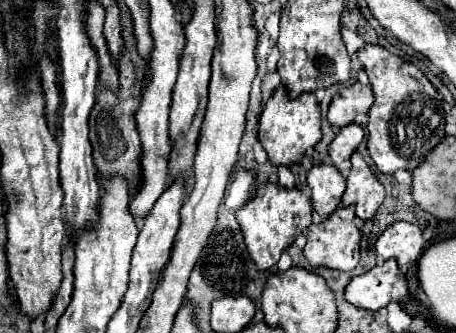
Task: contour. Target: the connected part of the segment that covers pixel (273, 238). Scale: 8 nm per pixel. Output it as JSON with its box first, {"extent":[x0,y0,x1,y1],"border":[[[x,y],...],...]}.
{"extent":[237,184,311,270],"border":[[[261,184],[255,190],[255,196],[237,210],[237,222],[241,226],[245,246],[251,260],[259,270],[269,270],[279,262],[283,250],[287,250],[297,236],[301,236],[311,226],[311,200],[299,188],[283,188],[279,184]]]}

